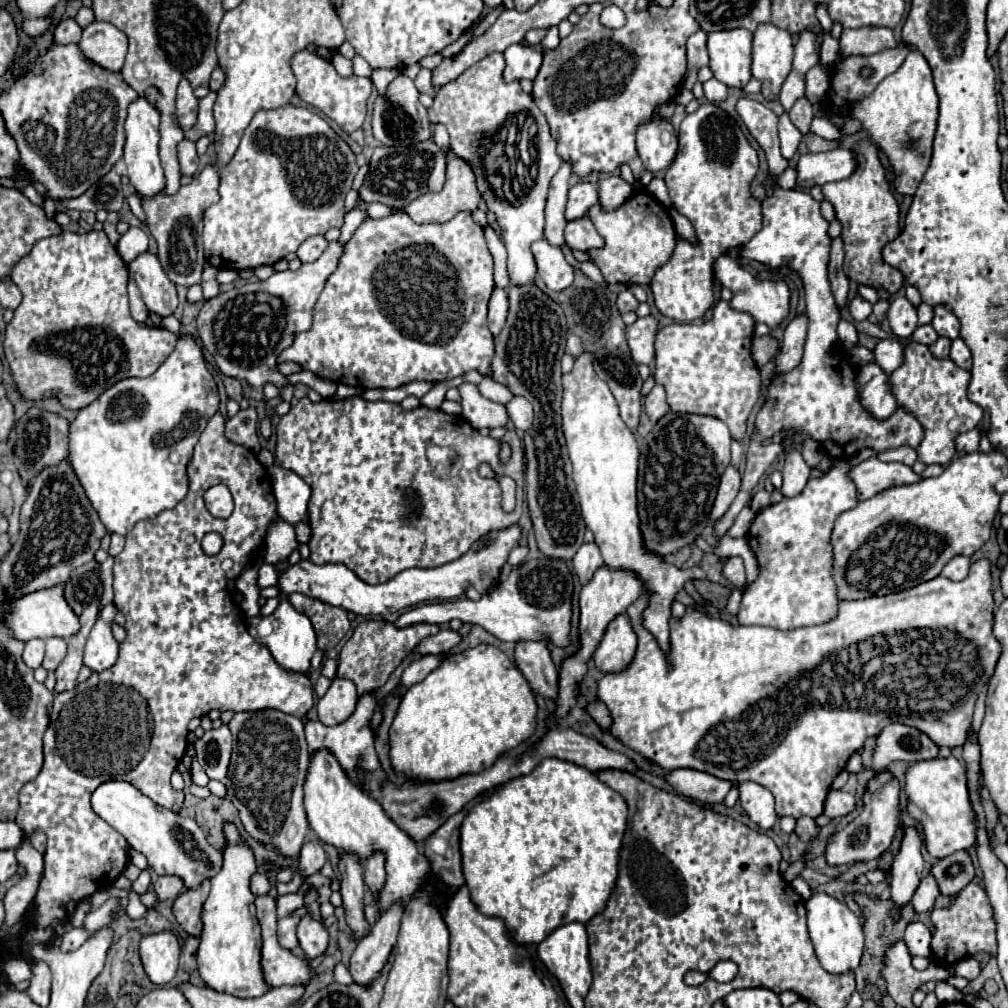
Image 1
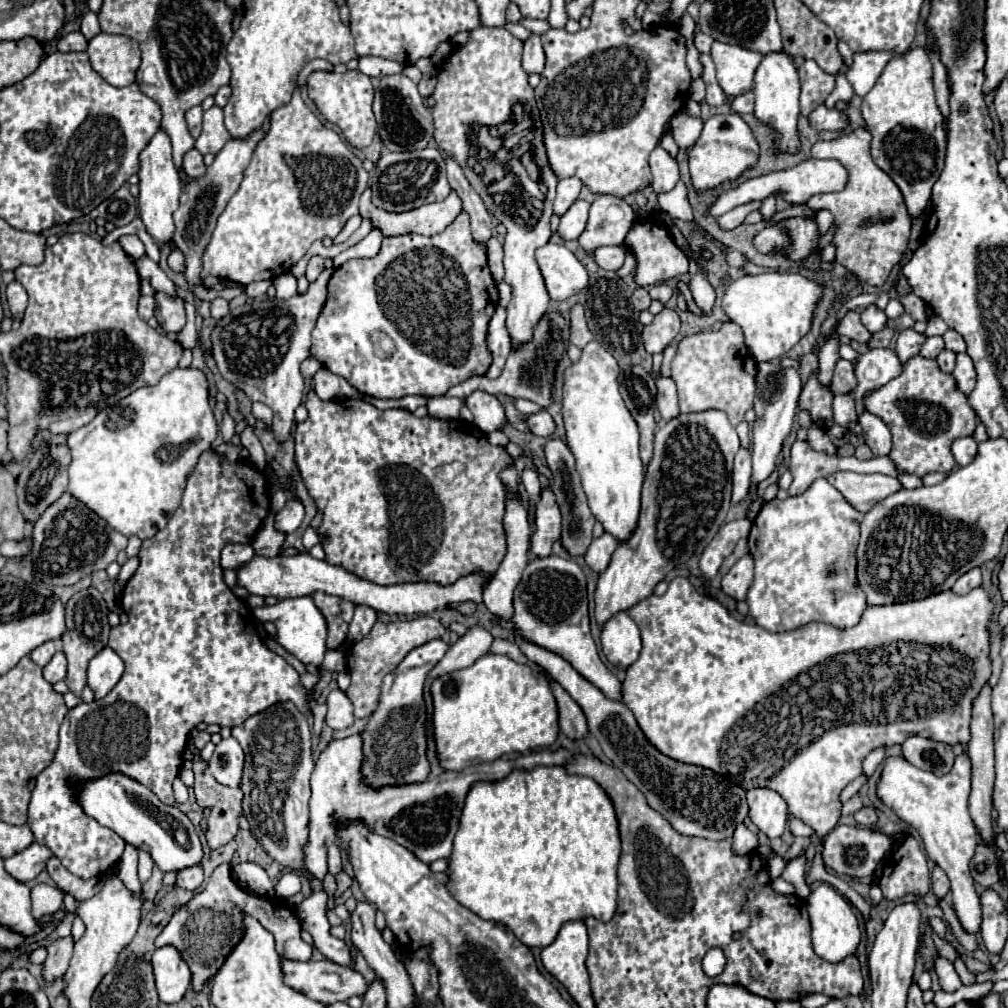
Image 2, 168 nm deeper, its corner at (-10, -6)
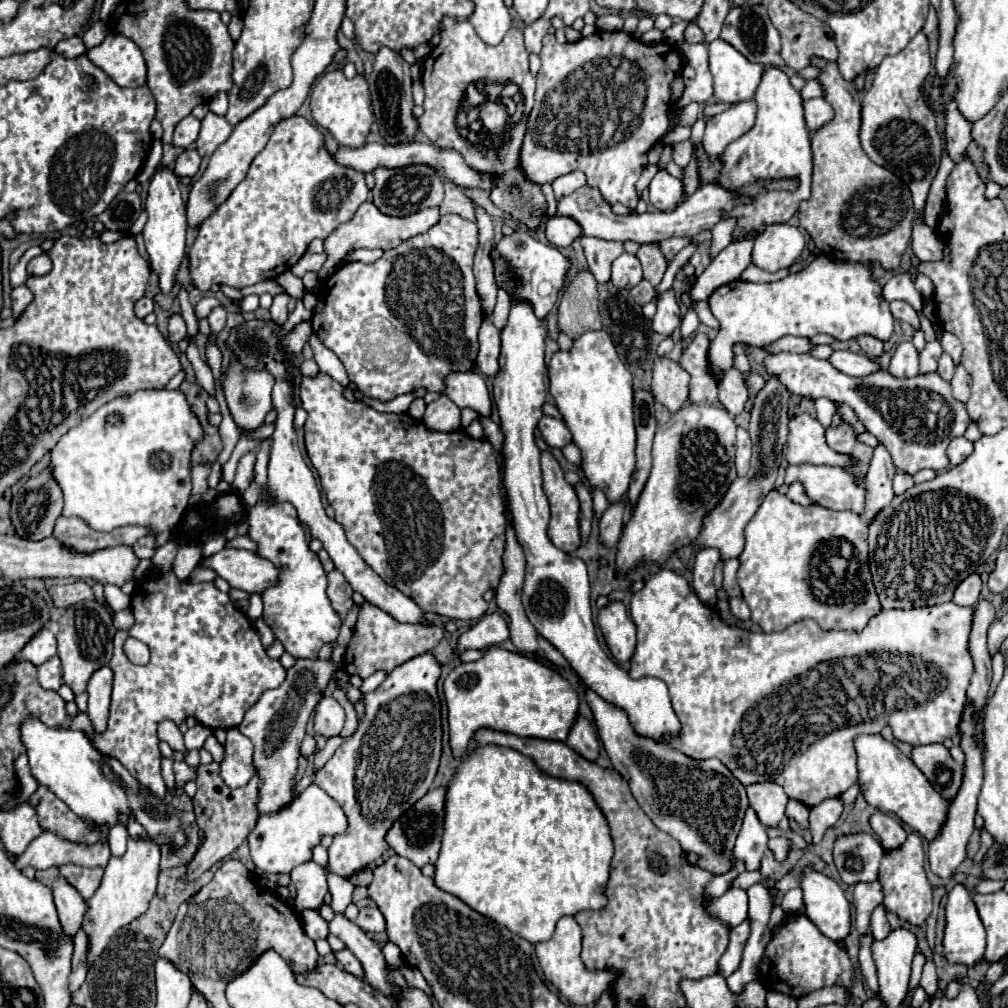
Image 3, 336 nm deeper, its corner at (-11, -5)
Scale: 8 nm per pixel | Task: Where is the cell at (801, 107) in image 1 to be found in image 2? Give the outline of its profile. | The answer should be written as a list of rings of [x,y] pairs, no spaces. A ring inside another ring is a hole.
[[[804,61],[798,69],[802,93],[800,93],[800,113],[808,119],[810,113],[826,101],[826,97],[834,91],[834,77],[824,73],[814,61]]]

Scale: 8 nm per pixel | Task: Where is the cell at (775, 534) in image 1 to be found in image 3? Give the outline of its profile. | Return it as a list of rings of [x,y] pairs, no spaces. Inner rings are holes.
[[[777,490],[769,492],[763,500],[763,504],[759,506],[757,514],[753,516],[753,520],[747,524],[745,528],[745,548],[743,552],[739,554],[739,570],[737,570],[737,582],[743,590],[743,598],[751,610],[751,620],[755,624],[761,626],[763,632],[781,632],[785,630],[787,626],[799,622],[799,620],[805,620],[805,618],[811,618],[819,624],[821,630],[853,630],[853,632],[861,632],[867,622],[877,616],[881,612],[881,604],[879,604],[879,598],[877,598],[877,592],[875,592],[875,586],[873,586],[873,580],[871,580],[871,572],[869,572],[869,556],[867,556],[867,524],[863,524],[861,516],[855,514],[855,512],[835,512],[835,510],[829,510],[829,508],[819,508],[819,504],[811,504],[807,508],[787,500],[787,496],[779,494]]]

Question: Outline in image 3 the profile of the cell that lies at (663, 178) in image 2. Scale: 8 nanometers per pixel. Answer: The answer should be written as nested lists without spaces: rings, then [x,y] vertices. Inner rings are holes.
[[[665,170],[657,172],[651,186],[651,204],[655,210],[673,210],[683,202],[683,184],[679,178],[673,178]]]

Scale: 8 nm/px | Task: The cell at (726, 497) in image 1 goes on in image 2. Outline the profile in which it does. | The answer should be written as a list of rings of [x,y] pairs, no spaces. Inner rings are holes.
[[[740,449],[734,459],[734,489],[732,489],[732,505],[744,501],[750,491],[750,477],[752,477],[752,457],[750,451]]]

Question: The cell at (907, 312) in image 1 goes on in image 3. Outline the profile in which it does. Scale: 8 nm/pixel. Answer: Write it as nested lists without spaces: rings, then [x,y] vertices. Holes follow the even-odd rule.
[[[901,342],[891,358],[889,374],[895,378],[911,378],[919,374],[919,354],[911,342]]]

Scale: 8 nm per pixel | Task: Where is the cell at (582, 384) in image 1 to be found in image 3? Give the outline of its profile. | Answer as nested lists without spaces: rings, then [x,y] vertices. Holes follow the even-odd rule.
[[[587,330],[573,340],[573,348],[555,352],[549,364],[549,392],[555,398],[555,404],[573,434],[575,446],[579,446],[583,464],[581,470],[591,482],[591,486],[601,488],[607,494],[607,500],[619,500],[627,494],[631,474],[635,470],[635,422],[633,422],[633,378],[631,372],[623,366],[617,356],[617,350],[611,342],[611,336],[605,330]]]

